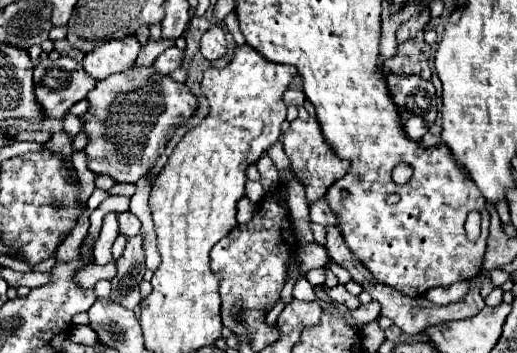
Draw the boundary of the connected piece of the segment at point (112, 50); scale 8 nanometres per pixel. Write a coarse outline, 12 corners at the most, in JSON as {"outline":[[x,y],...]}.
{"outline":[[135,36],[111,40],[87,52],[83,68],[105,80],[131,68],[139,42]]}

